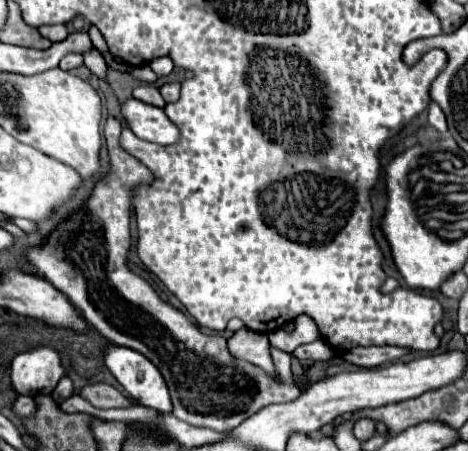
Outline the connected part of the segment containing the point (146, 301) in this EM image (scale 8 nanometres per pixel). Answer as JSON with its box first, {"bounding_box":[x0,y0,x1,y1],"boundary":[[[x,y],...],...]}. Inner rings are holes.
{"bounding_box":[28,115,336,431],"boundary":[[[110,115],[104,125],[110,155],[108,179],[94,187],[88,203],[76,211],[70,221],[52,231],[44,247],[28,251],[30,263],[42,277],[78,305],[98,333],[116,345],[140,351],[160,369],[172,395],[172,413],[180,421],[194,427],[228,431],[270,403],[294,401],[298,397],[298,385],[294,383],[290,361],[294,357],[331,360],[336,351],[328,343],[324,344],[323,339],[300,345],[292,353],[274,347],[276,377],[272,377],[248,361],[234,359],[228,353],[224,335],[202,333],[182,311],[162,301],[148,281],[128,269],[126,259],[130,251],[130,207],[134,189],[152,183],[152,173],[142,161],[122,149],[120,135],[122,121]]]}

